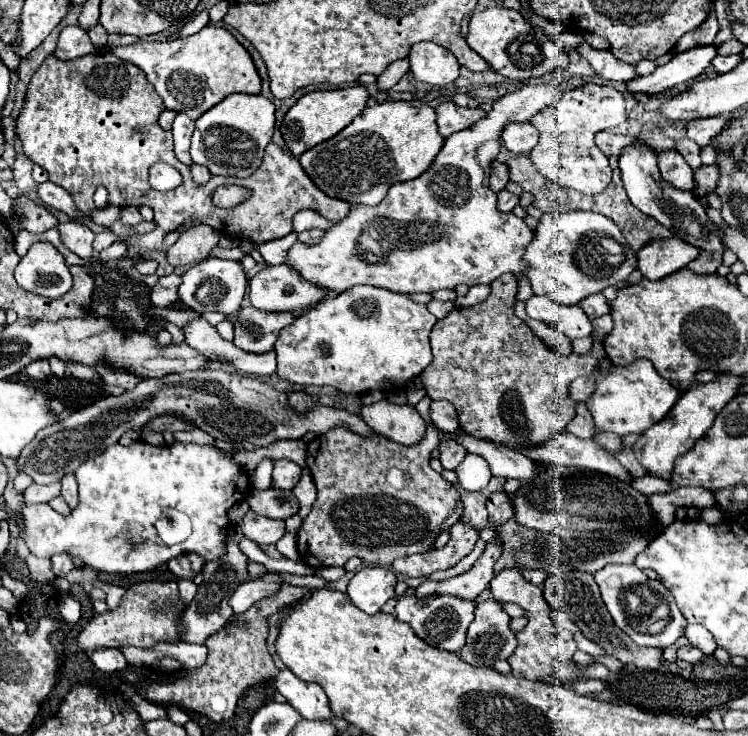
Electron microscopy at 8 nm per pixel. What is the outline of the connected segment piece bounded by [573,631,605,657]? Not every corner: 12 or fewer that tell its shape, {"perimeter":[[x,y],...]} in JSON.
{"perimeter":[[581,631],[573,638],[578,650],[592,657],[603,656],[605,651],[587,639]]}

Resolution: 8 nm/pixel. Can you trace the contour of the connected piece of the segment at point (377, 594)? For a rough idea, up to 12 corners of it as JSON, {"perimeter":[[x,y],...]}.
{"perimeter":[[364,566],[348,584],[350,600],[376,614],[396,588],[396,574]]}

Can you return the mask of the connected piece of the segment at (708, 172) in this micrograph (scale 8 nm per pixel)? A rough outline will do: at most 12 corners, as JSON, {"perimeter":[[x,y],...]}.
{"perimeter":[[700,166],[694,170],[696,198],[714,192],[718,166]]}

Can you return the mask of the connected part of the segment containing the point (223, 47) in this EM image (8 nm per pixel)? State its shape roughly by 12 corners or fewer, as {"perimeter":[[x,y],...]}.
{"perimeter":[[226,28],[106,46],[192,120],[234,92],[260,94]]}

